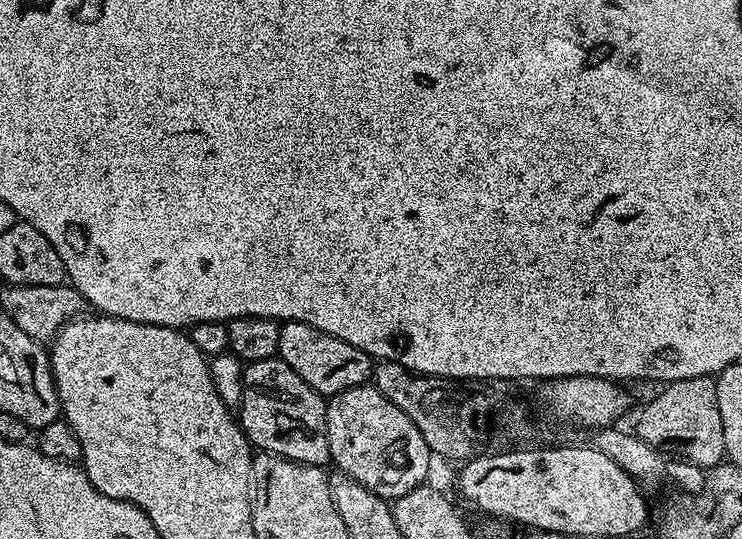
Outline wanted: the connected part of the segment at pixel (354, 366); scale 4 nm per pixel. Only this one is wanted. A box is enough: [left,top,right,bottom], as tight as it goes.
[278,320,374,398]

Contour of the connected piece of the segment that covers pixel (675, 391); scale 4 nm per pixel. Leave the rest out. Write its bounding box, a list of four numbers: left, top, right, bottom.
[634,376,725,470]

